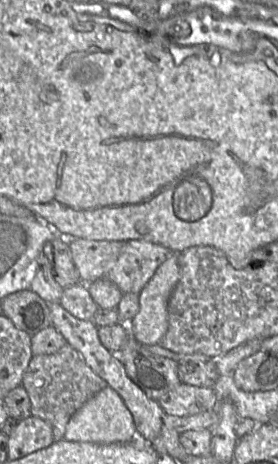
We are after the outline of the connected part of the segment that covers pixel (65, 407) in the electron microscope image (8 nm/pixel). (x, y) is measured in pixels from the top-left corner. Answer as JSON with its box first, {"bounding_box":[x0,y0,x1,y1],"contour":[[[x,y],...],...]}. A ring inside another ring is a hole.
{"bounding_box":[21,343,108,441],"contour":[[[66,343],[56,353],[33,356],[21,385],[30,398],[31,415],[48,422],[54,441],[59,441],[64,438],[67,423],[75,412],[108,384],[85,363],[76,349]]]}

